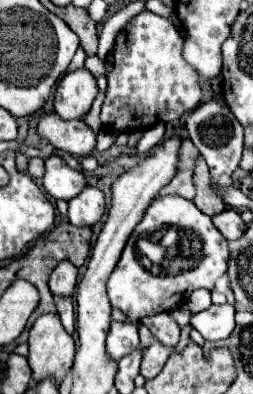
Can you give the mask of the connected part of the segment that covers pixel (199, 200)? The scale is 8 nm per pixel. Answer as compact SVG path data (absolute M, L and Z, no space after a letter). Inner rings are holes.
M202 156L196 158L196 164L194 164L194 186L196 186L196 196L194 196L194 204L196 208L200 208L200 212L208 214L208 216L216 216L220 214L226 206L224 202L220 200L220 196L216 194L216 190L210 188L208 184L208 176L206 174L200 174L198 176L198 164L204 164Z

